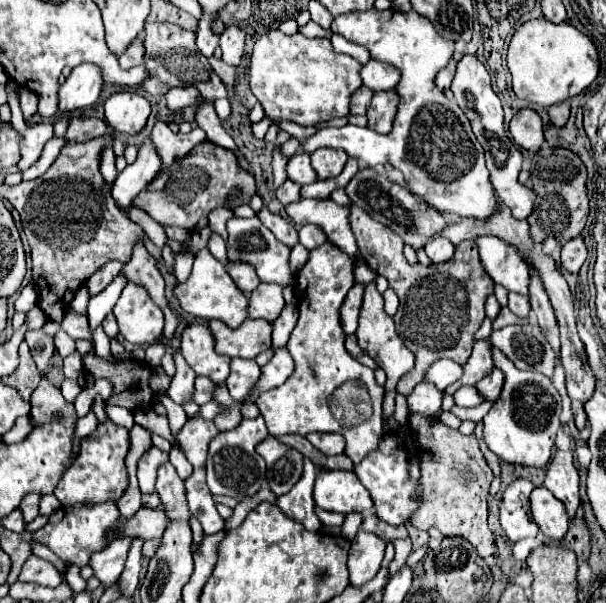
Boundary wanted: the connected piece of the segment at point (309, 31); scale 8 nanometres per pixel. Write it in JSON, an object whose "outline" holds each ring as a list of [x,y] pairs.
{"outline":[[[309,21],[307,25],[299,27],[299,32],[307,37],[331,37],[333,31],[331,29],[323,29],[321,25],[317,25],[315,21]]]}

